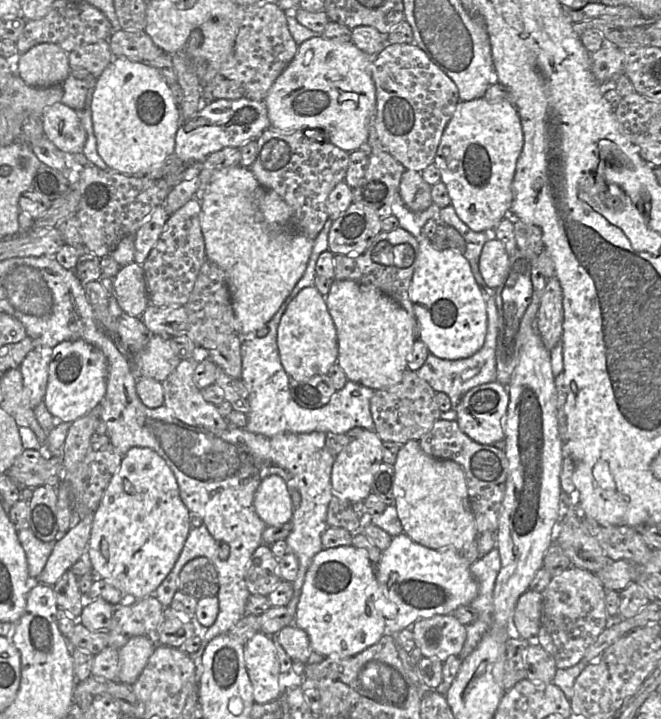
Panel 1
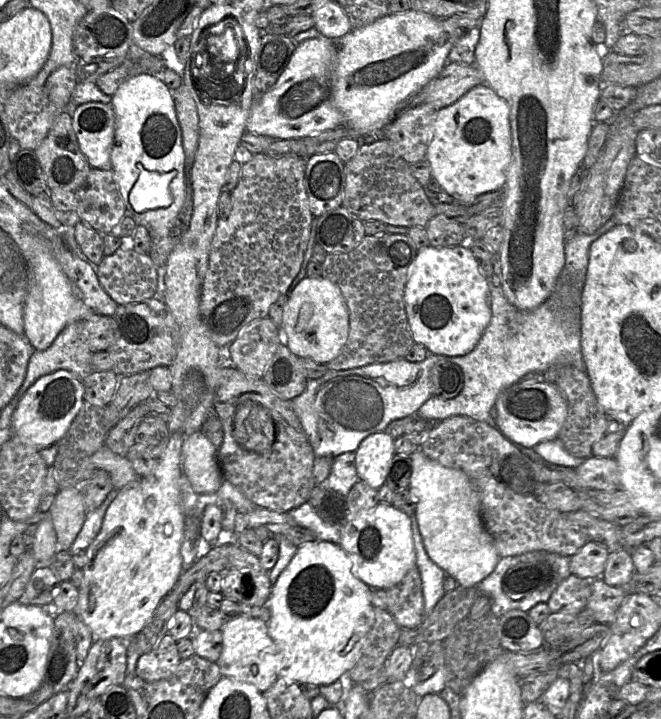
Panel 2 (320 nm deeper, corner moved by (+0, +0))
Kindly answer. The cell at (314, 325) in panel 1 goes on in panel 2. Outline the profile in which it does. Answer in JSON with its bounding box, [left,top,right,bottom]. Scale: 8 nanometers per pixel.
[280,276,349,364]

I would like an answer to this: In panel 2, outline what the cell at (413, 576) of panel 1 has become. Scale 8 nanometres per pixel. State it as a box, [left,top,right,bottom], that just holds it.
[339,502,416,589]

